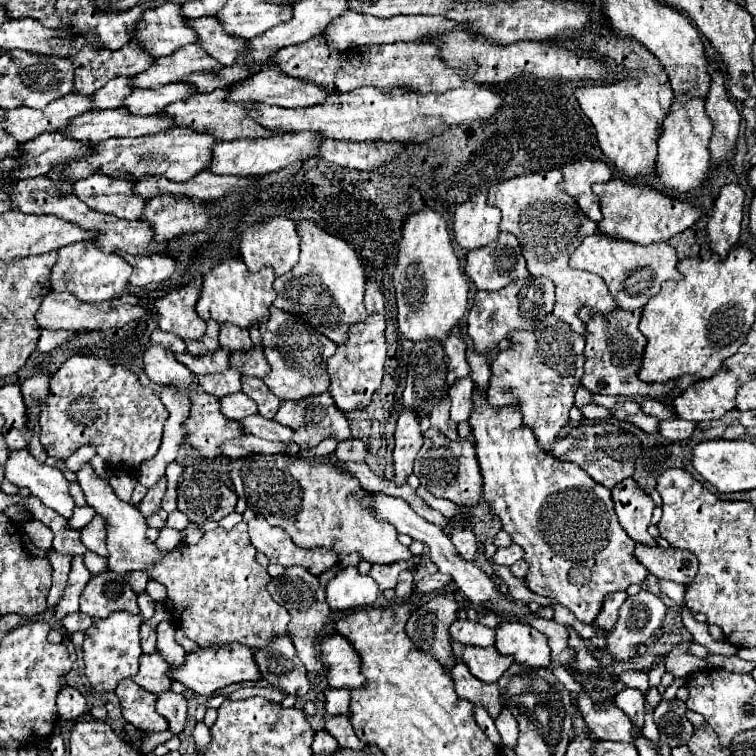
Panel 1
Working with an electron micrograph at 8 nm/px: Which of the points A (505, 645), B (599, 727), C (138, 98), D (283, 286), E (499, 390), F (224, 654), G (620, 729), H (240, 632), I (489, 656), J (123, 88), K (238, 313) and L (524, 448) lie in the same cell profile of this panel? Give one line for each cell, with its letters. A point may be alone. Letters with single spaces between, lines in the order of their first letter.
A
B G
C
D
E
F
H
I
J
K
L

